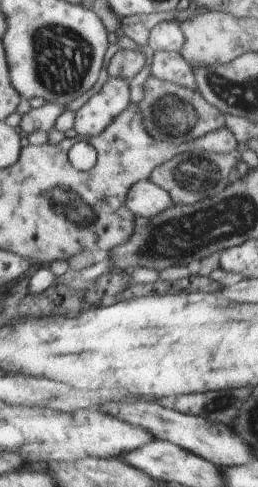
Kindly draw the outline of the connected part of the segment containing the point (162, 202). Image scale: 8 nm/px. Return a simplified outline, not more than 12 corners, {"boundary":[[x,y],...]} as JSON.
{"boundary":[[150,179],[130,187],[127,207],[153,218],[171,205],[169,192]]}

